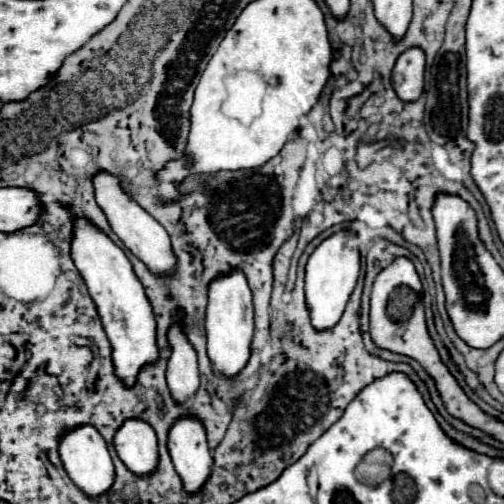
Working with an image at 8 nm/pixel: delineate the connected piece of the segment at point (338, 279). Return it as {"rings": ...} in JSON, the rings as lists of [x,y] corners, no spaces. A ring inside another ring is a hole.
{"rings":[[[350,229],[336,231],[328,239],[324,239],[306,263],[306,303],[310,309],[314,329],[322,331],[334,327],[344,313],[344,307],[350,299],[350,293],[356,287],[360,275],[360,251],[358,243],[352,243],[356,233]]]}

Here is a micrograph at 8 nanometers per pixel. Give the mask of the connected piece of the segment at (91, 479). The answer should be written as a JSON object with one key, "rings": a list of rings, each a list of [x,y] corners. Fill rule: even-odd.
{"rings":[[[78,425],[78,429],[66,429],[66,433],[62,433],[62,437],[58,439],[58,451],[70,479],[86,495],[96,497],[114,483],[114,465],[106,441],[102,441],[102,435],[92,425]]]}

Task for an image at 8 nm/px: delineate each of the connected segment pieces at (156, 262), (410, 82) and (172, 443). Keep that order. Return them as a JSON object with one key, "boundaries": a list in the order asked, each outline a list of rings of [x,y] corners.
{"boundaries":[[[[102,169],[94,175],[94,197],[100,205],[100,209],[104,211],[106,219],[110,221],[110,227],[112,231],[120,237],[120,241],[140,259],[144,261],[150,271],[158,273],[158,275],[164,275],[164,273],[170,273],[176,265],[176,257],[172,253],[172,247],[170,247],[170,237],[168,233],[164,231],[164,227],[152,219],[124,189],[122,189],[122,183],[118,181],[118,177],[110,177],[110,173],[102,173]]],[[[418,47],[406,49],[396,59],[396,65],[392,71],[392,85],[394,85],[400,99],[416,101],[422,95],[424,65],[426,65],[426,55]]],[[[194,415],[178,417],[168,433],[168,451],[178,475],[182,477],[184,491],[200,491],[210,477],[212,467],[206,429],[202,429],[202,421],[194,421]]]]}

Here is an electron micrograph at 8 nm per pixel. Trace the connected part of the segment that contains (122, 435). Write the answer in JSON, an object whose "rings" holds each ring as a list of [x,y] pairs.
{"rings":[[[124,421],[114,433],[114,449],[124,465],[140,477],[150,475],[158,465],[156,433],[146,421]]]}

